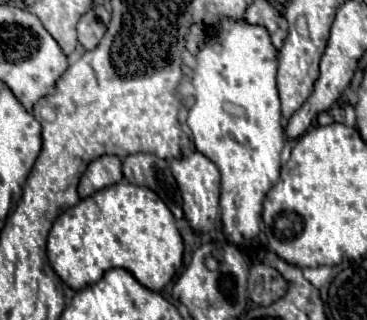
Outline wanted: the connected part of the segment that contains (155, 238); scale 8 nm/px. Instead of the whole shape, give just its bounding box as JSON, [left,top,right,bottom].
[47,180,183,290]

